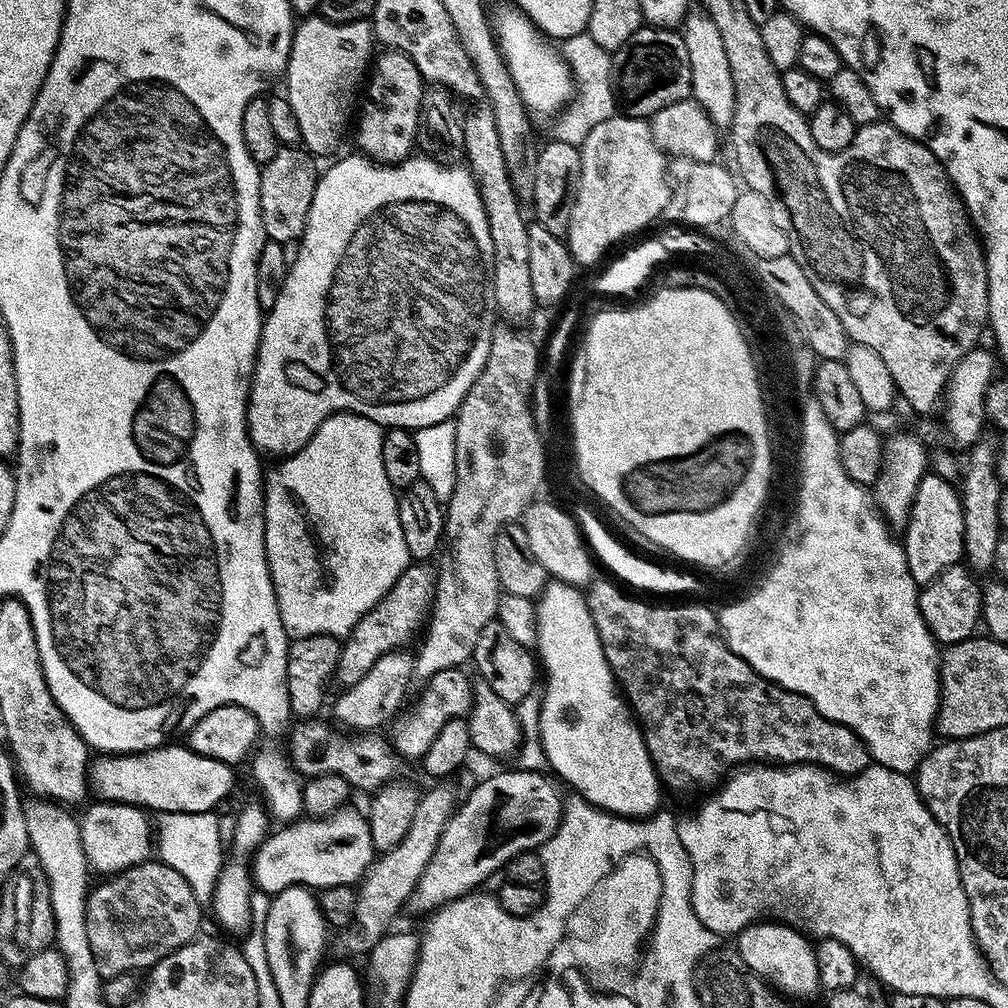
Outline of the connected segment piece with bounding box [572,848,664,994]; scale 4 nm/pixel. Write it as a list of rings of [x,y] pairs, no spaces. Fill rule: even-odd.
[[[631,848],[622,862],[602,881],[598,889],[600,905],[585,914],[582,930],[572,942],[572,954],[581,973],[587,974],[597,989],[616,994],[632,976],[640,960],[640,947],[651,937],[656,917],[660,915],[660,898],[664,895],[660,863],[653,853]]]

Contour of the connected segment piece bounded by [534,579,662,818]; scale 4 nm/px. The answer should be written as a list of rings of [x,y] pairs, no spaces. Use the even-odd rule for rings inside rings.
[[[553,579],[545,583],[544,591],[535,601],[535,606],[534,652],[543,676],[540,741],[548,759],[548,768],[565,785],[568,783],[573,793],[588,800],[596,808],[613,812],[615,816],[629,818],[647,818],[653,815],[661,807],[662,781],[656,774],[656,768],[644,744],[644,734],[640,730],[640,725],[634,719],[625,697],[618,689],[616,675],[606,662],[606,654],[602,650],[602,642],[598,638],[598,630],[588,609],[585,593],[579,587],[572,587]]]

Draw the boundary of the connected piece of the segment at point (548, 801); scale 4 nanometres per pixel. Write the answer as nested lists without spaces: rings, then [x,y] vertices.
[[[496,772],[485,778],[481,784],[472,788],[468,797],[459,801],[458,807],[446,822],[442,838],[438,842],[435,854],[430,858],[422,878],[412,894],[411,903],[420,908],[435,910],[459,896],[469,895],[487,876],[503,869],[508,861],[520,852],[531,852],[539,849],[558,830],[560,820],[564,817],[565,797],[560,796],[561,785],[551,775],[544,772]]]

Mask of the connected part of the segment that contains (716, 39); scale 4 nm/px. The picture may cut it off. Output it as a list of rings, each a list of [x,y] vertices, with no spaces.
[[[703,10],[689,11],[682,23],[682,35],[686,42],[686,55],[690,57],[691,99],[702,106],[702,110],[717,129],[728,130],[734,118],[734,77],[730,75],[730,61],[722,43],[718,26]]]

